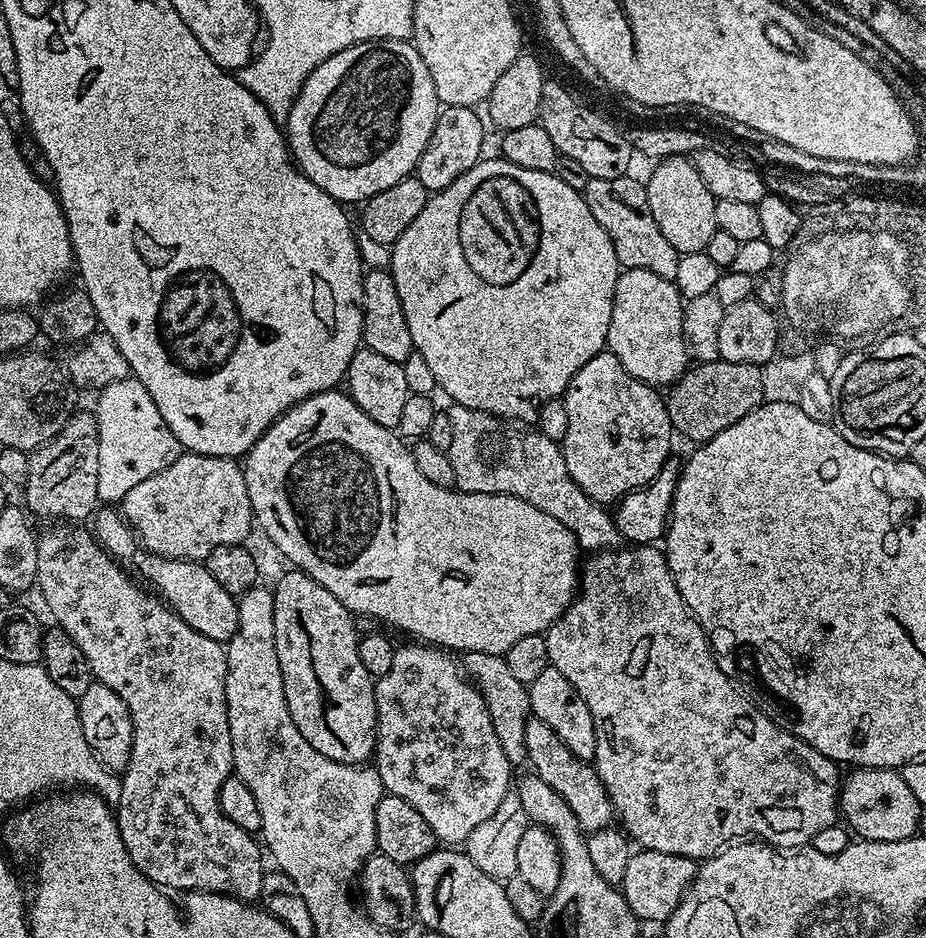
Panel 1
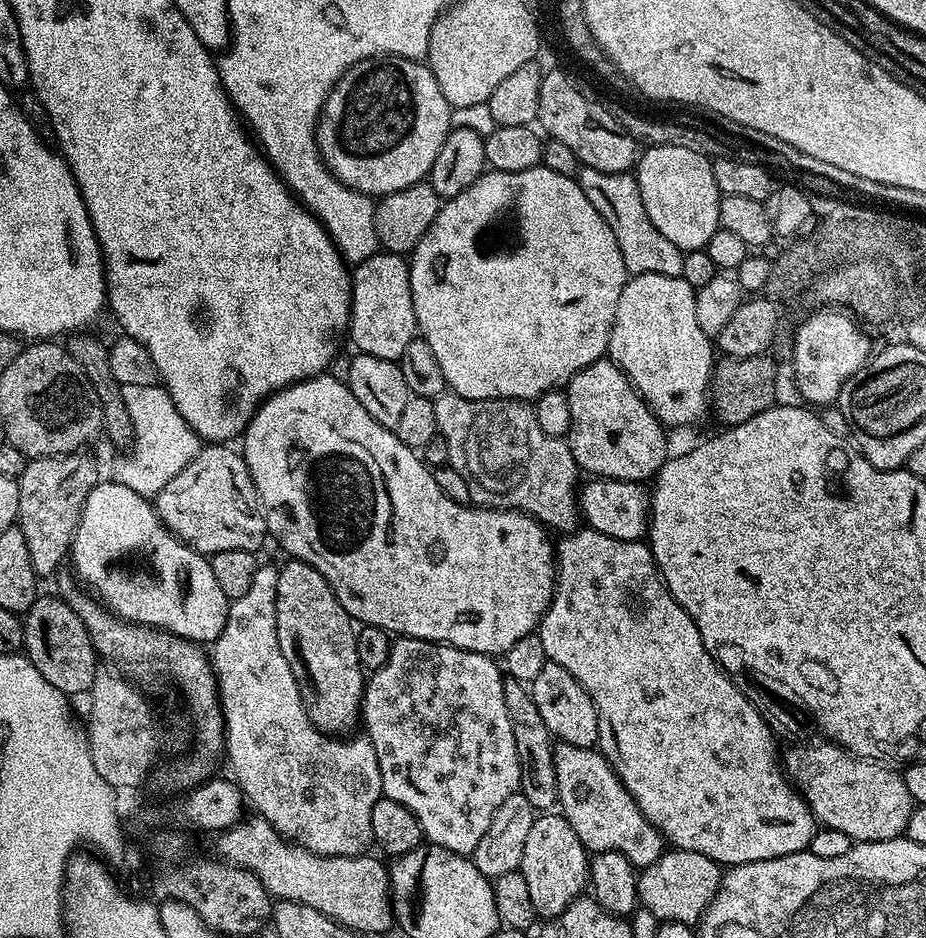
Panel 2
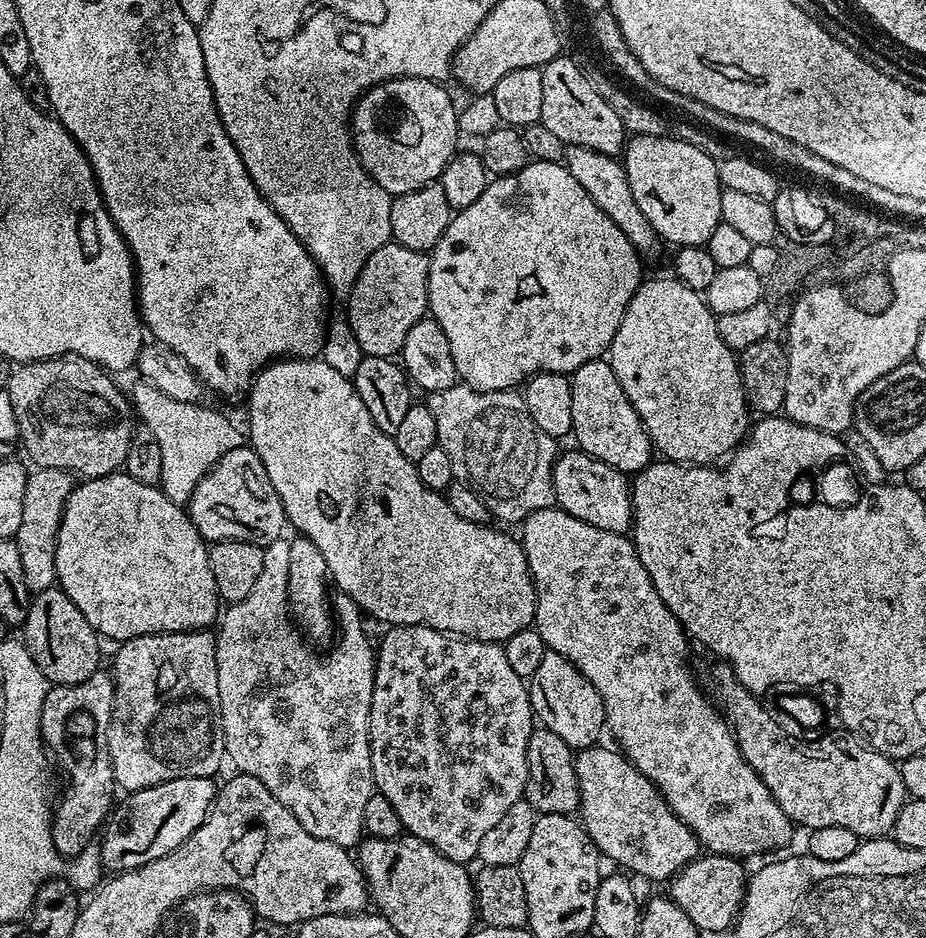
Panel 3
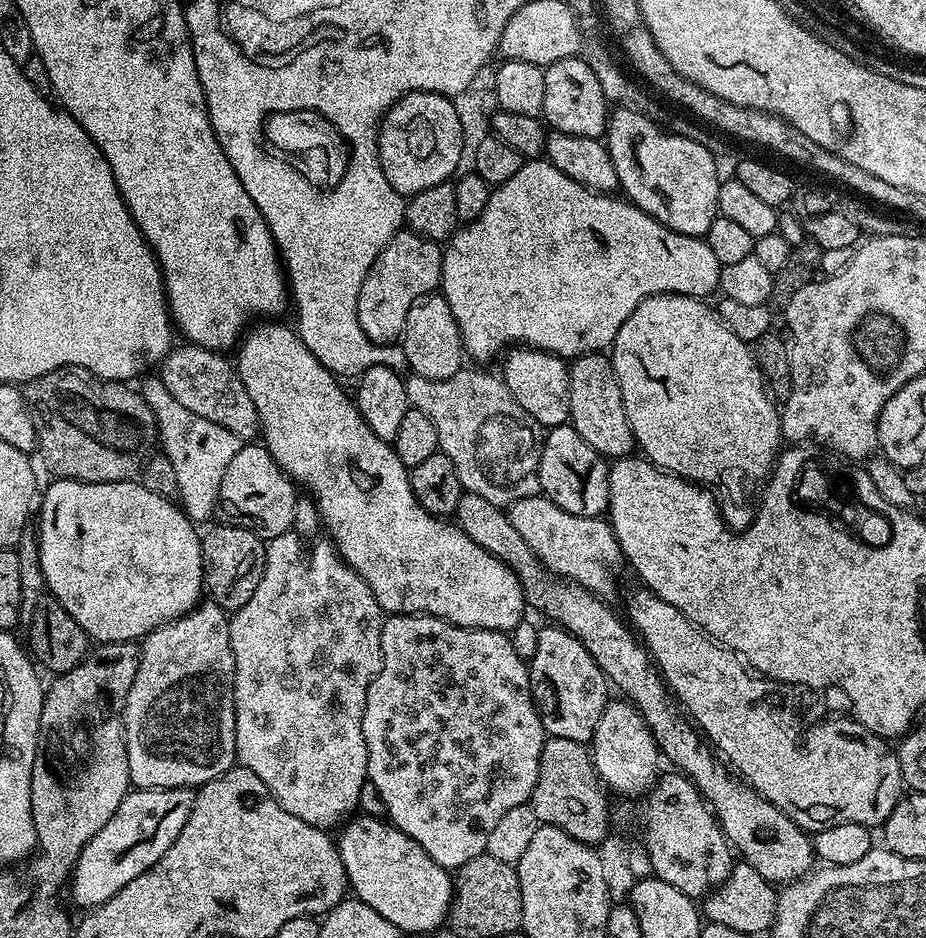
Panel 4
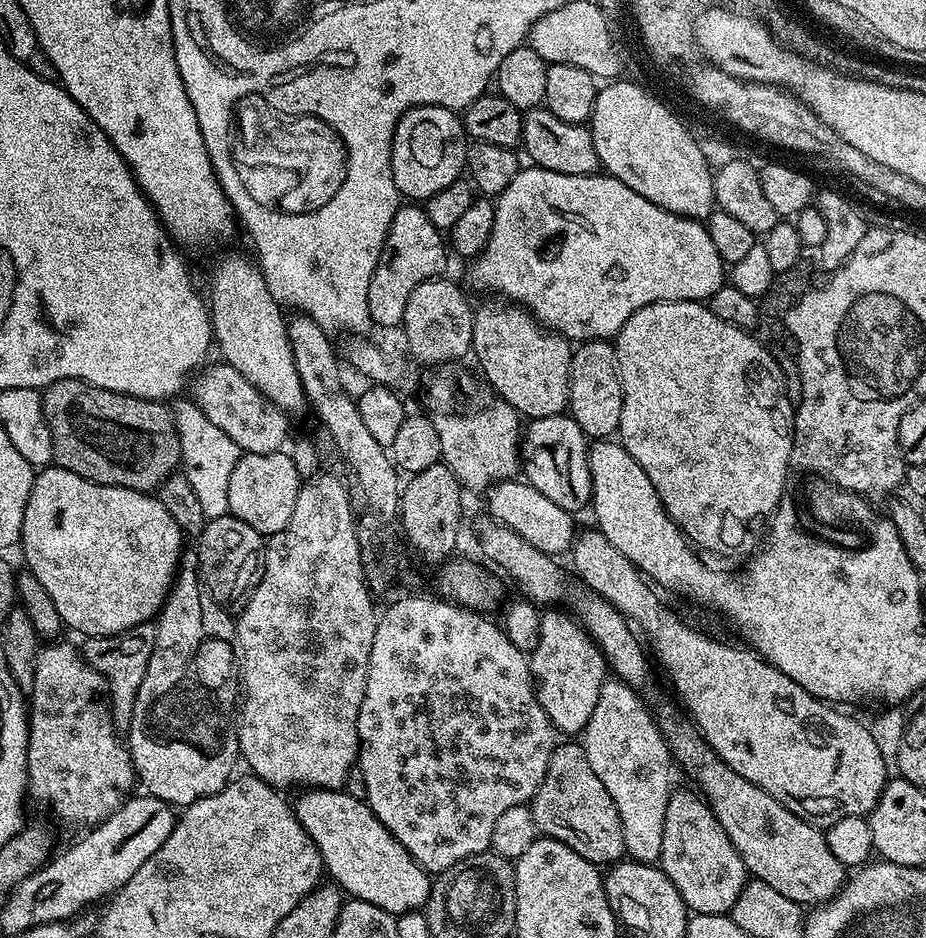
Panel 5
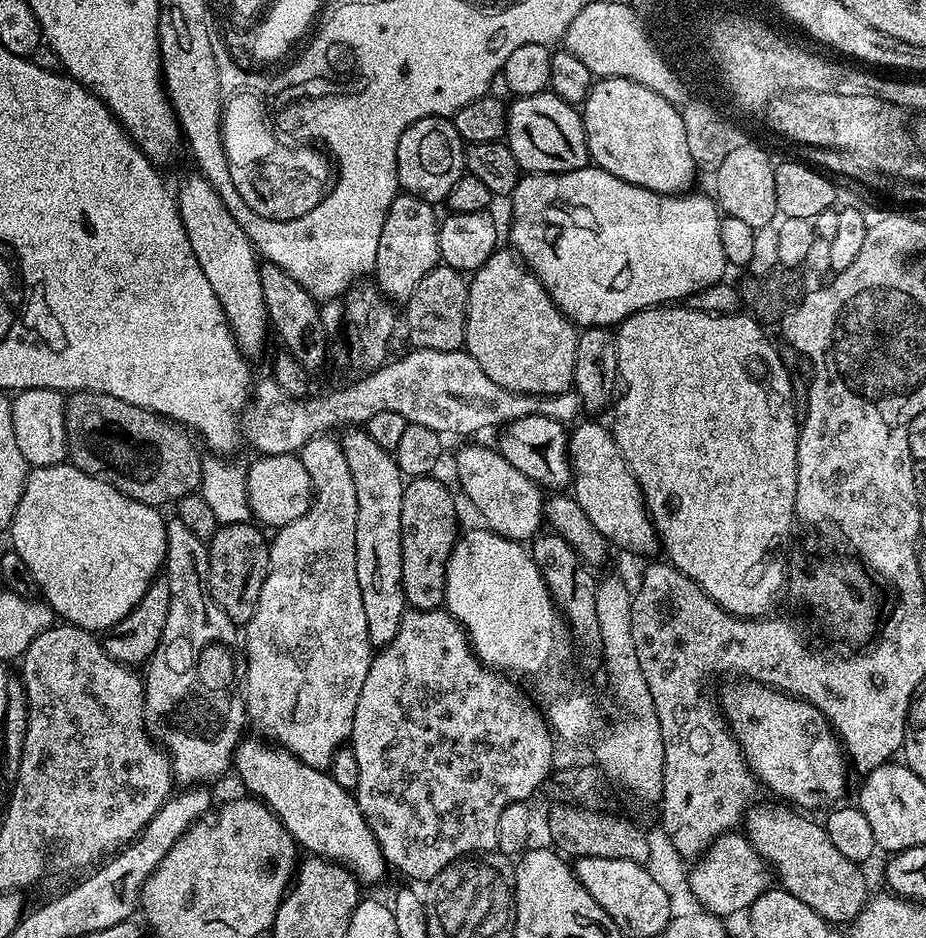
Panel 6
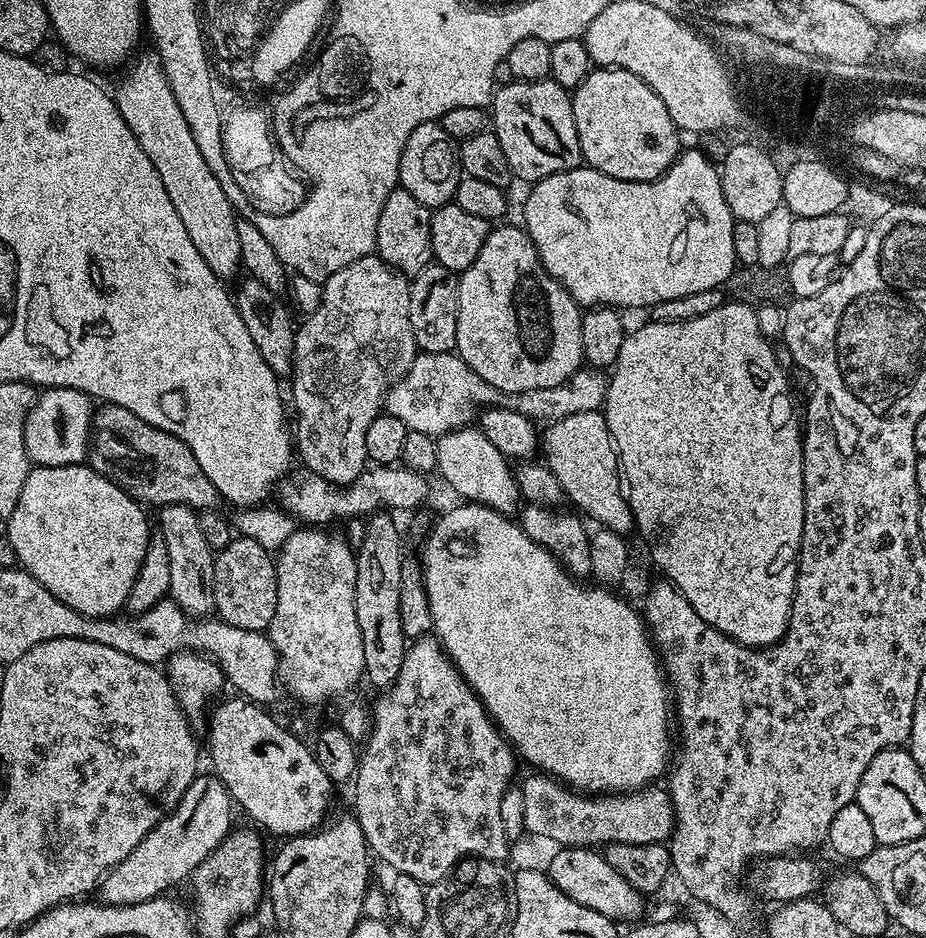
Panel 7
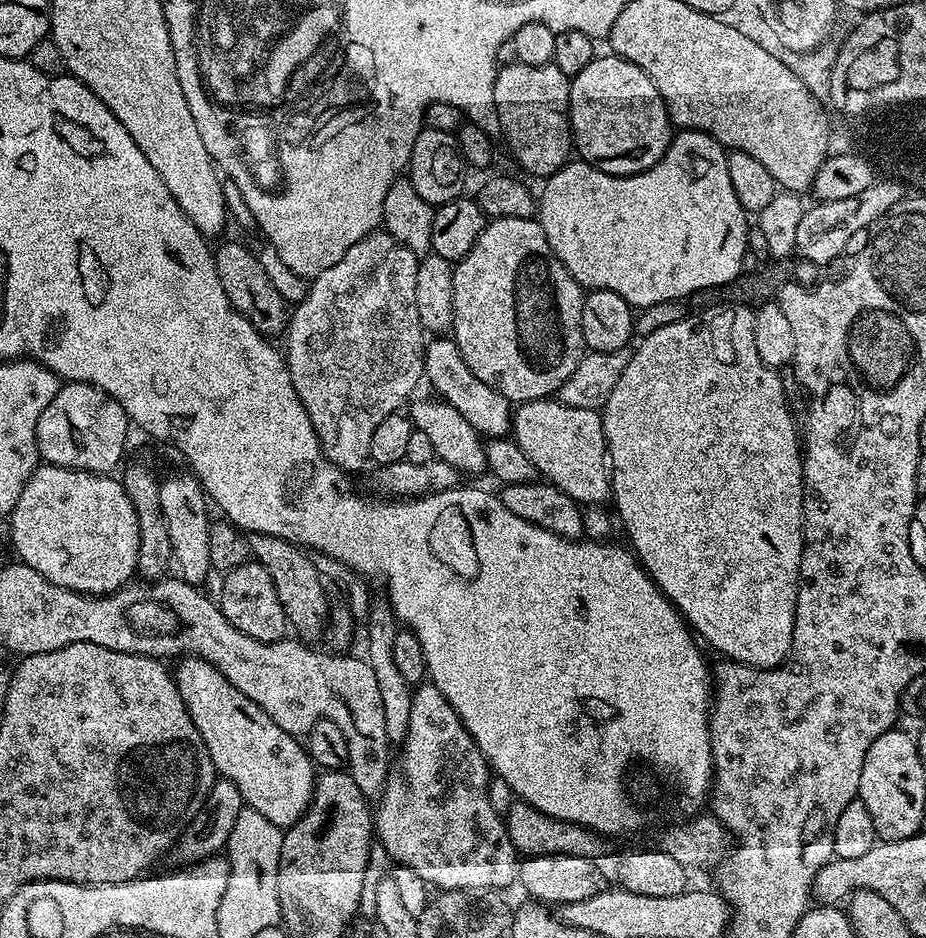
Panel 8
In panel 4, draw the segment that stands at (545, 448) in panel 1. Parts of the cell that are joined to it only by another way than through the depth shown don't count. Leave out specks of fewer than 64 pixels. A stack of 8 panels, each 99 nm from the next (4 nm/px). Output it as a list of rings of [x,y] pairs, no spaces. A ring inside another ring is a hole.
[[[468,366],[458,374],[454,374],[454,378],[446,378],[445,380],[431,380],[430,378],[422,378],[421,376],[412,374],[405,379],[404,385],[406,386],[409,405],[422,410],[422,414],[426,414],[426,418],[430,418],[430,422],[434,422],[434,430],[438,430],[439,451],[444,452],[446,458],[450,458],[450,462],[454,462],[454,470],[458,474],[463,491],[473,492],[482,498],[486,498],[486,502],[494,502],[501,506],[511,506],[511,504],[518,502],[522,498],[530,498],[540,492],[541,441],[538,439],[538,436],[536,440],[535,430],[537,431],[537,429],[532,425],[533,421],[530,418],[530,414],[526,414],[526,410],[522,410],[522,406],[518,406],[518,402],[514,402],[510,390],[503,384],[499,375],[491,376],[488,372],[475,372],[471,366]]]

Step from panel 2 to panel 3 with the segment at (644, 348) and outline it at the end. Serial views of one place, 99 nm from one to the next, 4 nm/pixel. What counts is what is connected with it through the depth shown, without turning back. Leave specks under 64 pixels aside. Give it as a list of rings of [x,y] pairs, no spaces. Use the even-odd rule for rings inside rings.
[[[664,276],[661,280],[645,279],[637,288],[622,314],[618,334],[614,334],[612,344],[606,353],[606,359],[611,364],[626,398],[634,406],[638,418],[644,423],[644,429],[648,431],[648,436],[652,440],[653,449],[663,459],[675,460],[677,464],[707,464],[712,466],[723,461],[748,435],[750,431],[750,419],[748,420],[748,412],[750,413],[749,399],[745,395],[737,353],[733,352],[732,348],[722,340],[722,334],[718,332],[716,325],[717,317],[708,309],[707,299],[697,289],[685,284],[683,280],[669,276]]]

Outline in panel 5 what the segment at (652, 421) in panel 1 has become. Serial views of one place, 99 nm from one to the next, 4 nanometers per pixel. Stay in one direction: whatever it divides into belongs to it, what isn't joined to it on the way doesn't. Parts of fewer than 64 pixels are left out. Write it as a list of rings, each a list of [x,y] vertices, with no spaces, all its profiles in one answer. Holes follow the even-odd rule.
[[[611,339],[586,340],[575,345],[570,362],[568,408],[585,437],[592,440],[612,438],[620,431],[622,386],[616,371],[616,345]]]

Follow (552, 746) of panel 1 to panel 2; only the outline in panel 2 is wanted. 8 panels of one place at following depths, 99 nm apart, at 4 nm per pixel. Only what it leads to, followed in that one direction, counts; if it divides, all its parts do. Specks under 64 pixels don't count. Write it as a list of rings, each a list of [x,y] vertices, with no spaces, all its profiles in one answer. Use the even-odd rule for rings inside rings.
[[[557,743],[554,754],[554,774],[558,794],[556,799],[566,822],[578,834],[589,853],[617,852],[626,854],[630,863],[642,870],[666,851],[666,841],[656,827],[642,814],[610,762],[595,747],[583,748]]]

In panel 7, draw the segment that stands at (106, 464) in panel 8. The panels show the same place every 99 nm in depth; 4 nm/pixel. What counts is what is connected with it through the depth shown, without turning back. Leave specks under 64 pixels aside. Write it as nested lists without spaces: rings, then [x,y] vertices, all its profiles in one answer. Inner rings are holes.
[[[43,389],[32,403],[24,427],[24,445],[29,461],[42,468],[85,463],[92,439],[93,415],[94,401],[82,390]]]

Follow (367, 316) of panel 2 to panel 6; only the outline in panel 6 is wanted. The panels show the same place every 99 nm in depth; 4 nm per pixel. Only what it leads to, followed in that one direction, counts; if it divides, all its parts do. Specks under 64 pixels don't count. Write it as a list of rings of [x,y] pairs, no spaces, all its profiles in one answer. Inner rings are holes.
[[[398,194],[390,202],[386,222],[382,222],[382,235],[378,237],[374,283],[393,305],[407,305],[410,294],[414,294],[414,286],[441,263],[438,250],[440,220],[436,211],[428,201],[407,194]]]

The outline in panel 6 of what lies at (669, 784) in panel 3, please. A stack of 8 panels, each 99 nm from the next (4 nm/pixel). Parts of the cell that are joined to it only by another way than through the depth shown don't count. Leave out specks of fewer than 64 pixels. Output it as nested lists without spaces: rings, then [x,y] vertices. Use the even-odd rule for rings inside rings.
[[[476,442],[465,443],[468,445],[456,452],[456,476],[460,479],[461,490],[468,495],[469,502],[476,507],[477,514],[484,519],[481,521],[493,532],[497,532],[499,536],[531,538],[537,535],[542,528],[542,513],[544,510],[540,485],[534,483],[530,478],[526,478],[526,474],[522,474],[522,470],[514,470],[514,466],[510,466],[510,462],[506,462],[506,458],[495,447],[487,448],[484,444],[472,443]]]

